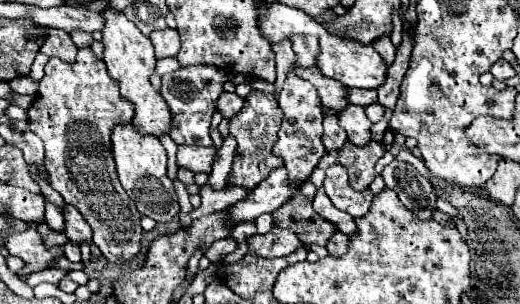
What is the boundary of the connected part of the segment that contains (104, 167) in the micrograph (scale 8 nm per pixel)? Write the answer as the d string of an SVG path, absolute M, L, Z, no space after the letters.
M79 49L75 63L65 63L51 57L51 61L45 65L45 77L39 81L39 93L35 95L27 111L27 123L31 131L45 143L45 169L51 187L61 193L65 203L73 203L77 211L85 217L85 221L93 229L93 243L109 263L129 263L139 253L143 239L141 213L121 187L111 153L113 127L131 123L131 119L133 105L127 99L121 99L117 83L113 83L113 79L109 77L105 63L97 61L91 49Z

